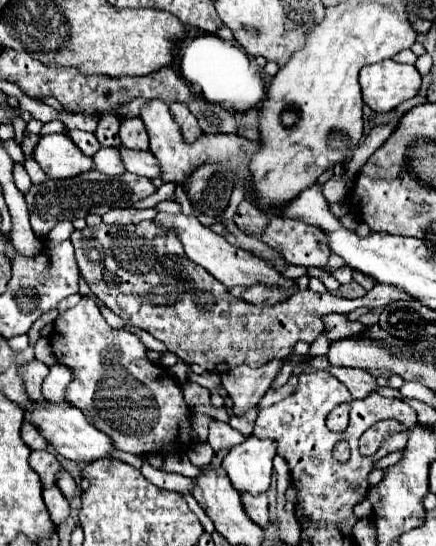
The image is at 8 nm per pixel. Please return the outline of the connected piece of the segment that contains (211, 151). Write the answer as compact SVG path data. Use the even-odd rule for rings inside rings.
M153 99L153 101L149 101L147 107L143 107L141 119L143 119L149 139L151 139L151 151L161 165L163 181L173 181L173 183L181 185L185 175L191 173L193 169L197 169L197 165L203 165L205 161L233 161L233 165L239 167L241 155L245 155L245 159L249 161L251 155L259 149L257 141L249 141L245 137L239 137L237 133L233 133L233 135L203 135L199 141L187 145L179 133L179 125L173 121L173 117L169 113L169 105L159 99Z

